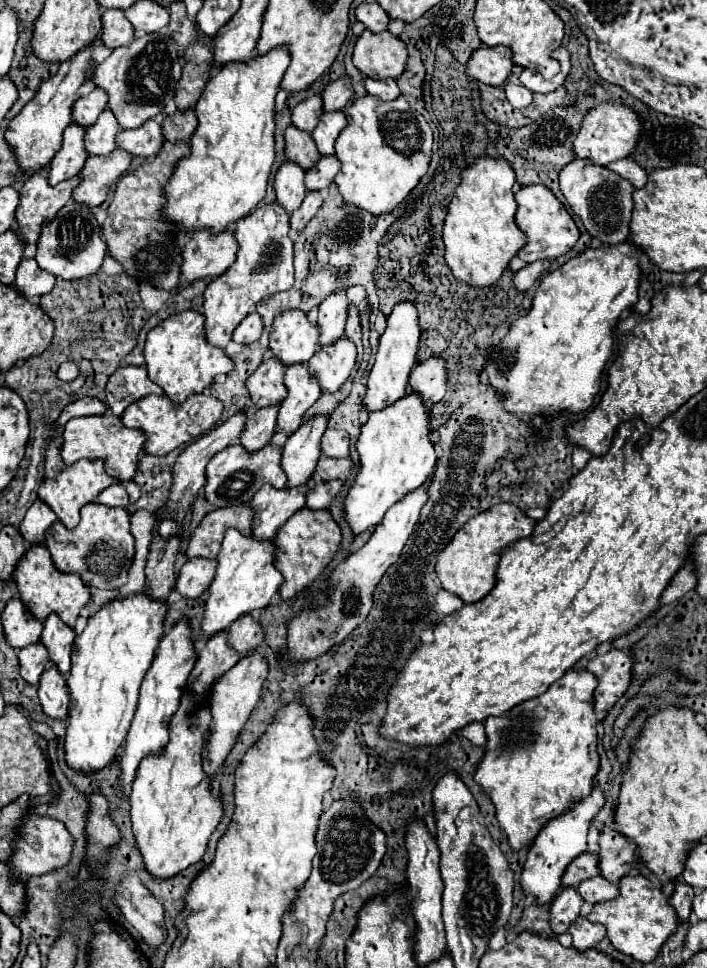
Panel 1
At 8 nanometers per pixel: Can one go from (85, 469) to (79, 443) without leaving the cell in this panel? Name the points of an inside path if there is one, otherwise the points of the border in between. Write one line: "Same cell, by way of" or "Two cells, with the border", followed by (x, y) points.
Two cells, with the border (60, 427), (63, 427), (63, 442), (60, 454), (64, 464), (72, 465), (83, 459), (105, 459), (106, 472), (110, 476), (117, 478), (119, 483)

